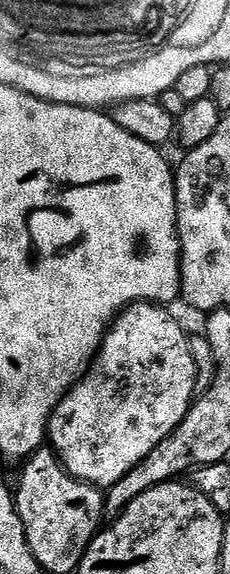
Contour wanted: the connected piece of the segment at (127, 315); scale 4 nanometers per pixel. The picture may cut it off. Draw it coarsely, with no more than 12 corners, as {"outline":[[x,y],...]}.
{"outline":[[130,304],[59,402],[48,443],[107,490],[192,408],[197,360]]}

